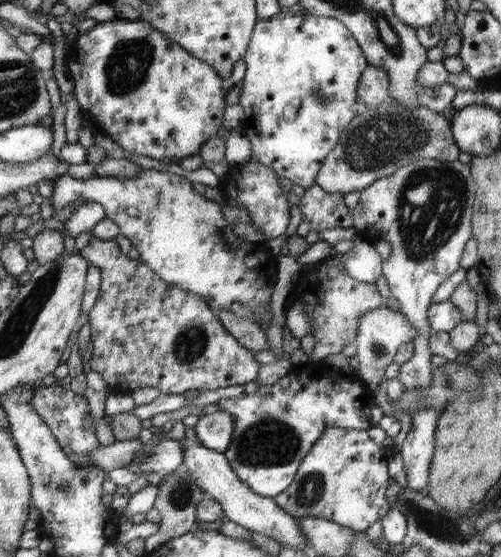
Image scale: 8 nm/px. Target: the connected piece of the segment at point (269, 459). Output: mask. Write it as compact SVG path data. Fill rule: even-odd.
M302 360L301 363L294 363L288 374L275 383L260 385L254 393L224 398L216 403L219 411L230 413L234 419L233 433L225 457L237 477L257 495L274 498L292 485L301 460L326 429L341 427L347 430L368 430L371 427L371 407L375 405L373 392L361 381L339 377L339 373L334 373L323 362Z

